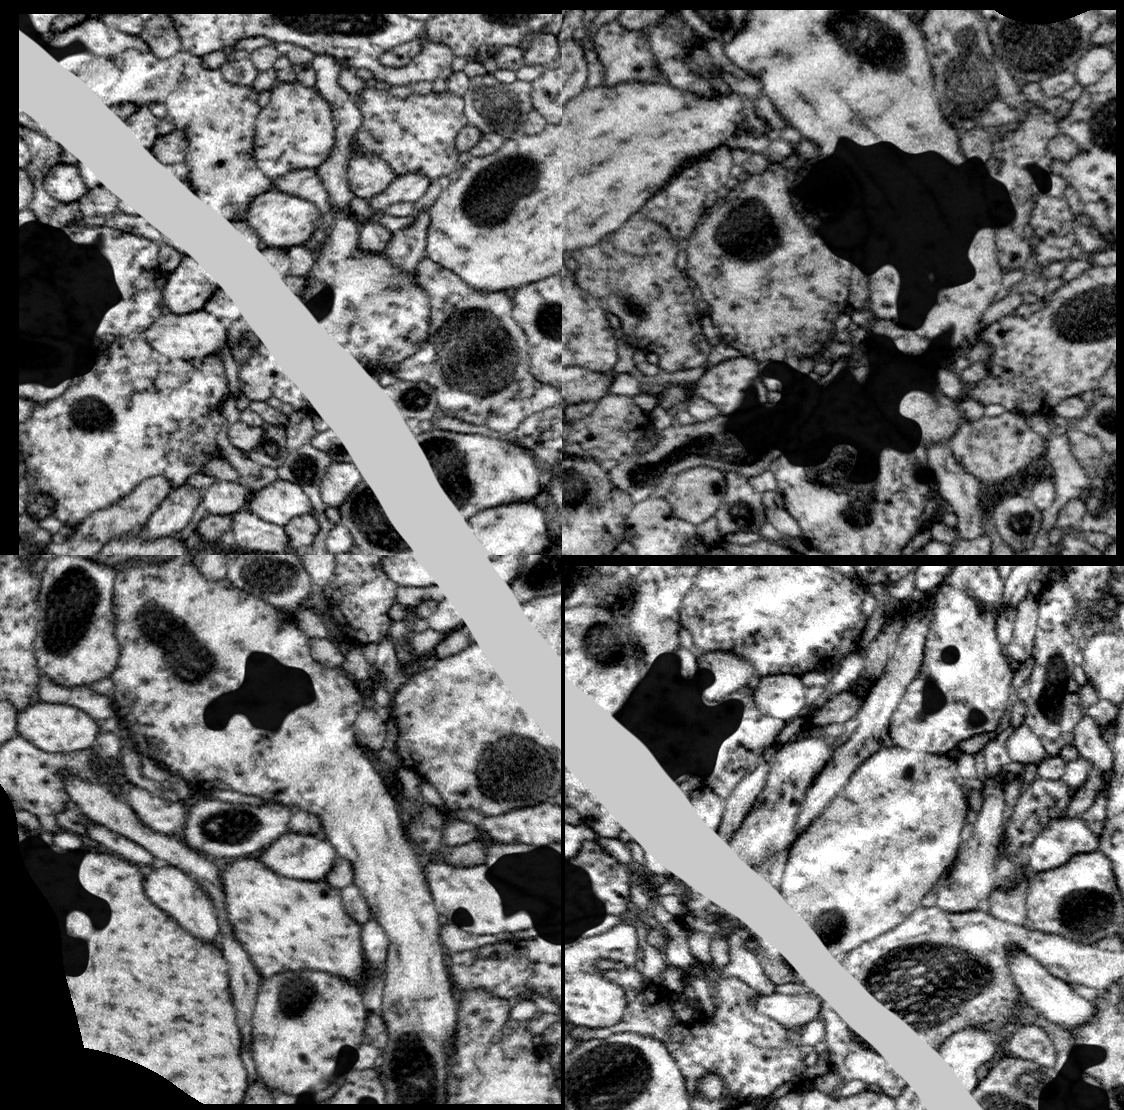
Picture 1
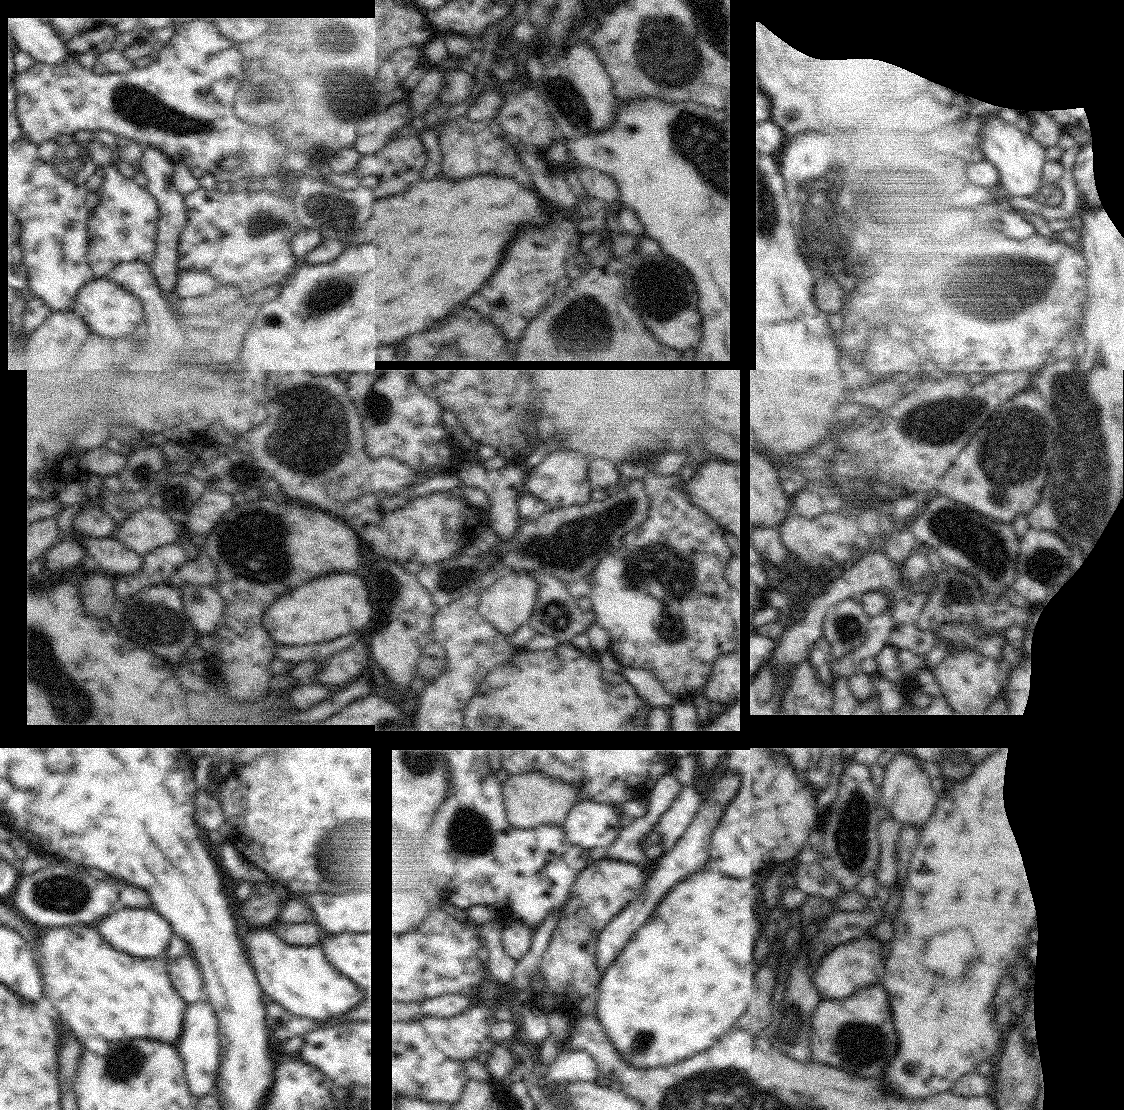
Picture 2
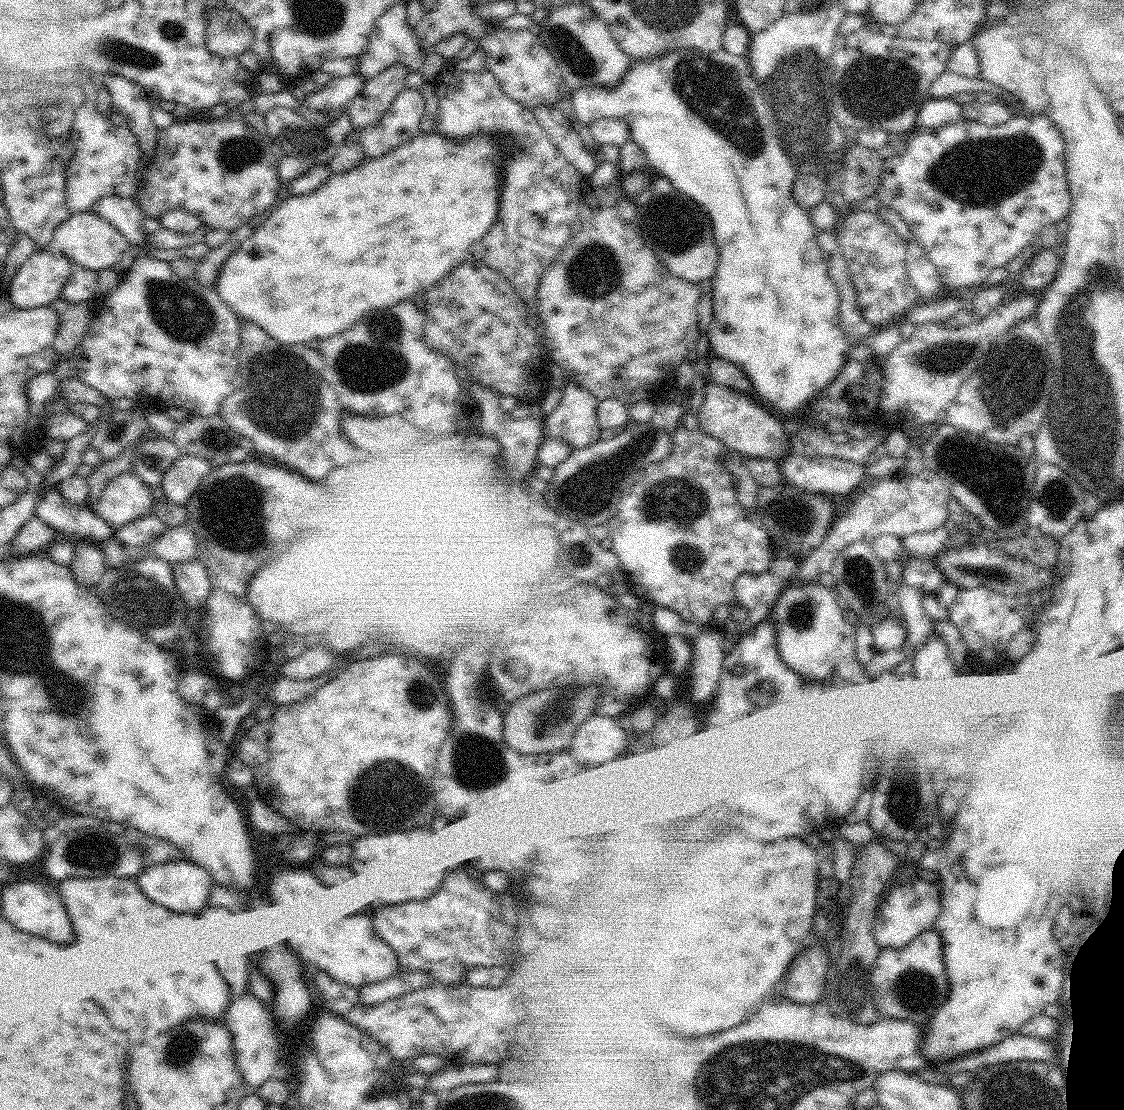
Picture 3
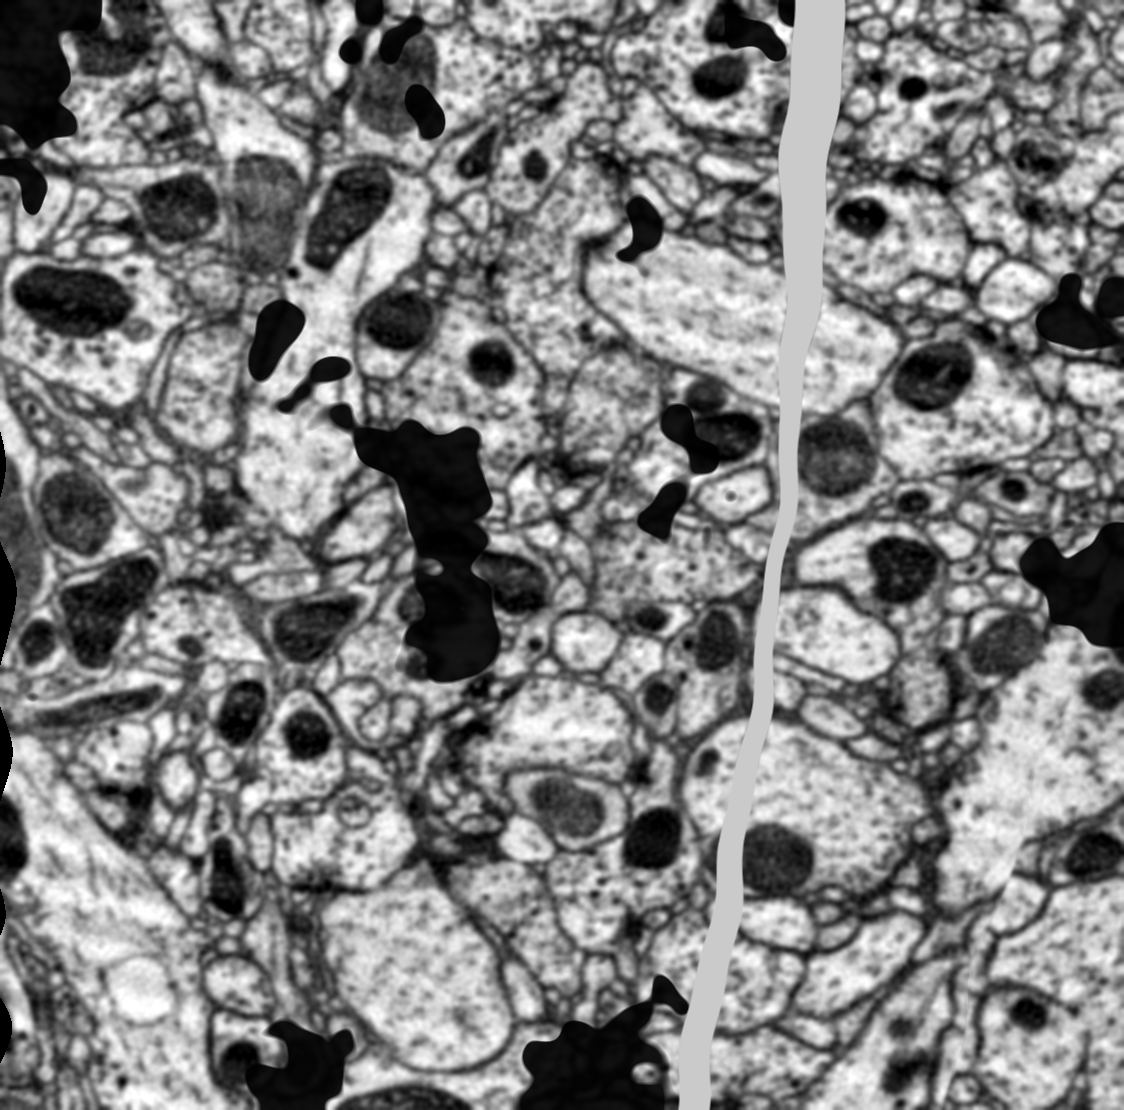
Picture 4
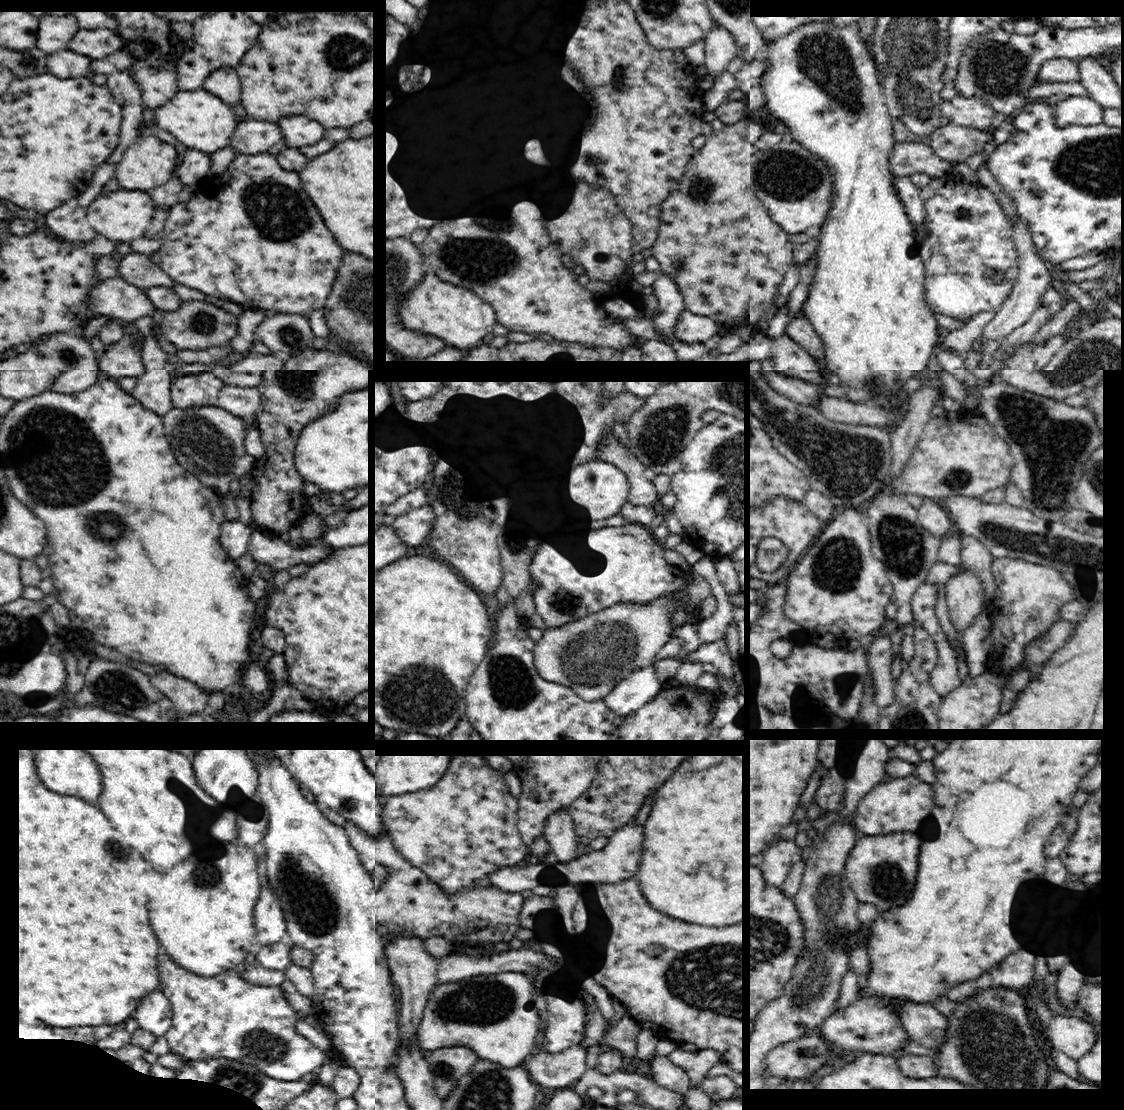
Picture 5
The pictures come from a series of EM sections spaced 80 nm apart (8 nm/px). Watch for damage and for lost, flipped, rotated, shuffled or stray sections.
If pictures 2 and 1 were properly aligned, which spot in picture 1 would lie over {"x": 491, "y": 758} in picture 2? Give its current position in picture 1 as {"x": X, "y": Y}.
{"x": 678, "y": 635}

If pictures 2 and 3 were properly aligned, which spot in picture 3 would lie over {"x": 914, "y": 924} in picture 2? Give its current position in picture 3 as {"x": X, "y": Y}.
{"x": 966, "y": 865}

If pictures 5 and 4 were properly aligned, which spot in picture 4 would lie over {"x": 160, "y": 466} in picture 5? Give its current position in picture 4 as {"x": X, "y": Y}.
{"x": 1047, "y": 664}

